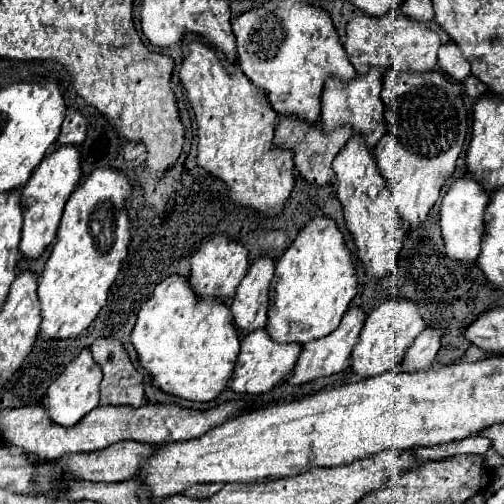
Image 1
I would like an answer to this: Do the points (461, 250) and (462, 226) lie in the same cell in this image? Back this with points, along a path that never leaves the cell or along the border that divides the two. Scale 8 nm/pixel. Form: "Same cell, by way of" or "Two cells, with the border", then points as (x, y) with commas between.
Same cell, by way of (460, 238)

